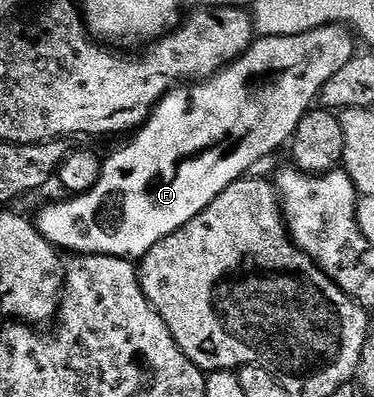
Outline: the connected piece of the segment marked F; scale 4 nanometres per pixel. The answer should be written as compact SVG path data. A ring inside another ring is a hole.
M330 23L326 27L312 29L311 31L299 31L293 35L268 35L255 38L254 43L235 63L223 67L210 79L175 87L173 91L169 91L158 102L156 109L150 115L150 120L133 132L125 140L127 143L119 151L112 152L108 157L105 156L100 181L96 181L96 185L90 191L86 191L82 195L66 197L63 203L50 203L39 213L38 219L36 218L38 232L54 247L61 249L63 252L70 251L66 253L73 253L74 255L107 255L108 257L131 261L141 260L142 256L148 253L148 249L152 249L152 245L164 241L164 237L168 237L172 233L176 233L176 229L188 225L188 221L192 221L192 217L196 217L208 204L216 201L216 197L220 197L220 193L224 193L224 189L228 189L228 185L232 185L247 173L253 172L250 170L261 159L268 158L273 151L278 151L281 147L283 150L289 144L296 133L296 125L300 125L302 118L312 110L316 100L321 96L324 81L329 81L338 70L344 69L344 65L348 65L348 61L354 59L356 54L354 43L356 44L356 39L350 28L337 23Z

